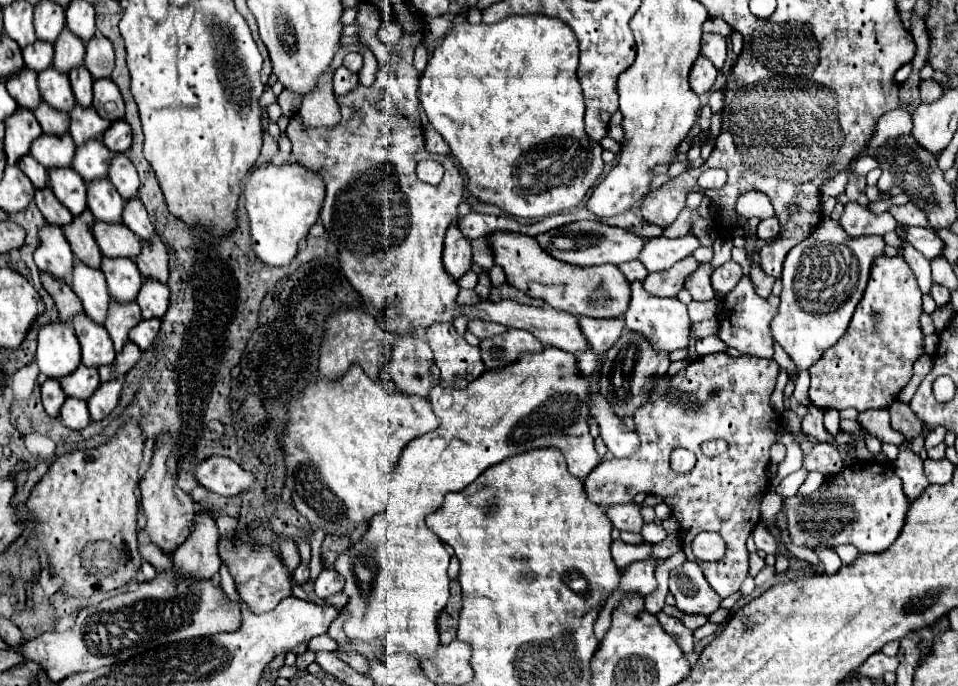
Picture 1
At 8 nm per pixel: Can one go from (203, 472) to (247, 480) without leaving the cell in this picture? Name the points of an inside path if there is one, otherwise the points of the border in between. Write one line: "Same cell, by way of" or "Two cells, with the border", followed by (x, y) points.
Same cell, by way of (218, 460)

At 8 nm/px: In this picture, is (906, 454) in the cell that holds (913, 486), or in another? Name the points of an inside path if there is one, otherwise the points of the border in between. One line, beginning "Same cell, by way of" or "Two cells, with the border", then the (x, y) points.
Same cell, by way of (913, 478)

